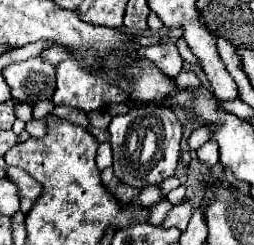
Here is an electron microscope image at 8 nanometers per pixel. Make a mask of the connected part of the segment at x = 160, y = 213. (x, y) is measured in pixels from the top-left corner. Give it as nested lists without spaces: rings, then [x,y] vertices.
[[[167,199],[150,206],[150,216],[147,218],[147,222],[153,224],[153,226],[159,226],[171,208],[173,208],[173,205]]]

